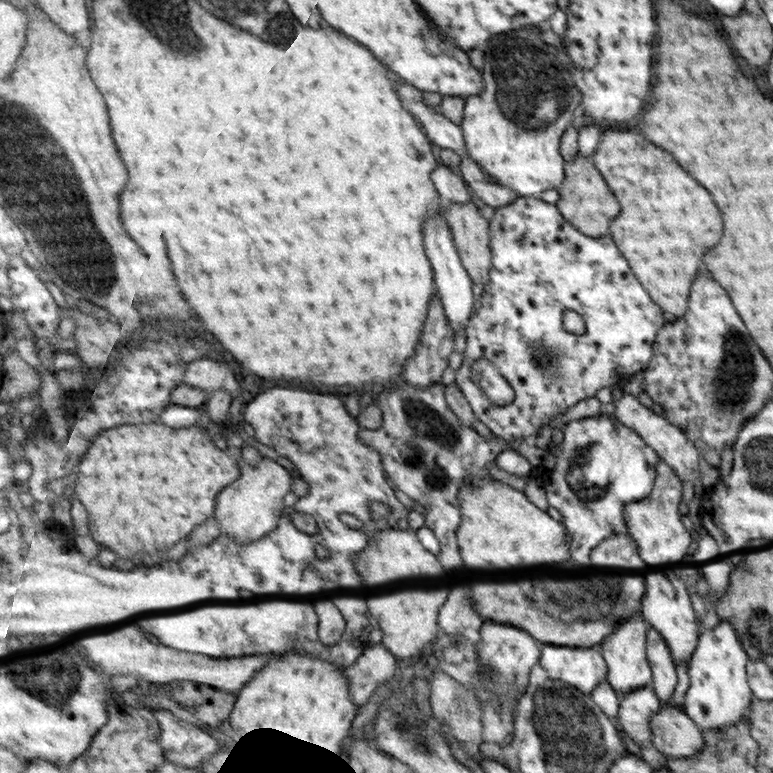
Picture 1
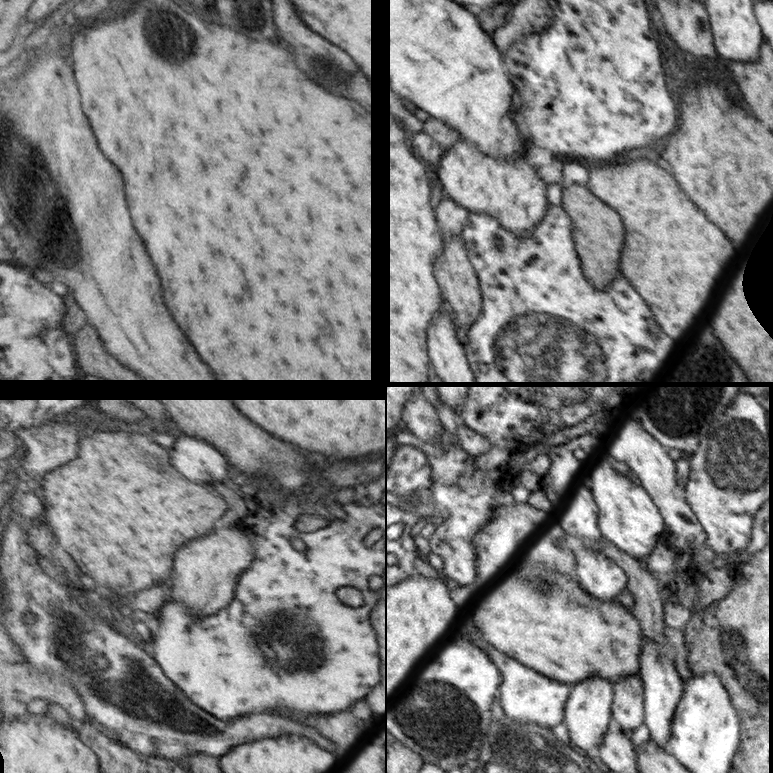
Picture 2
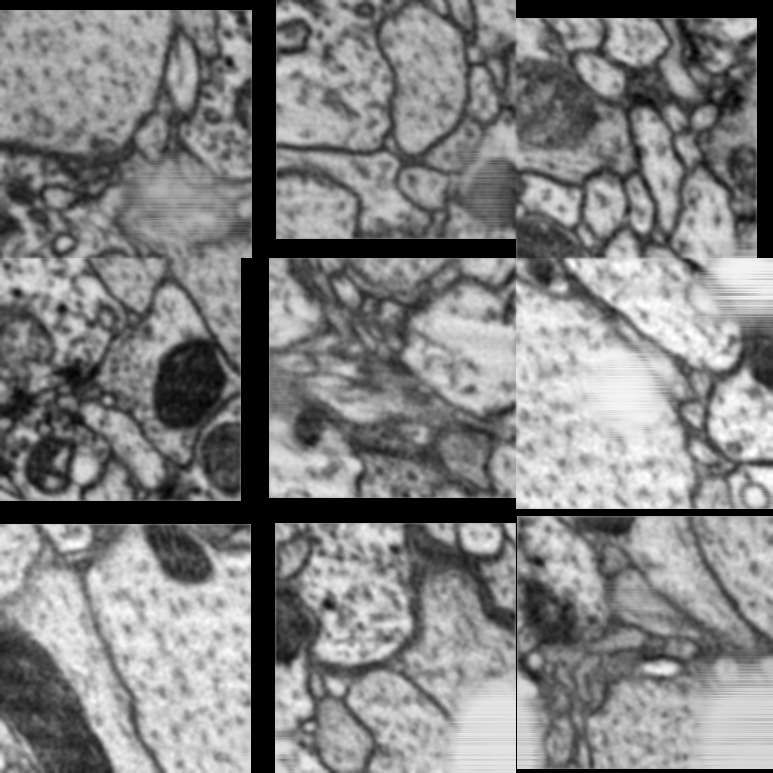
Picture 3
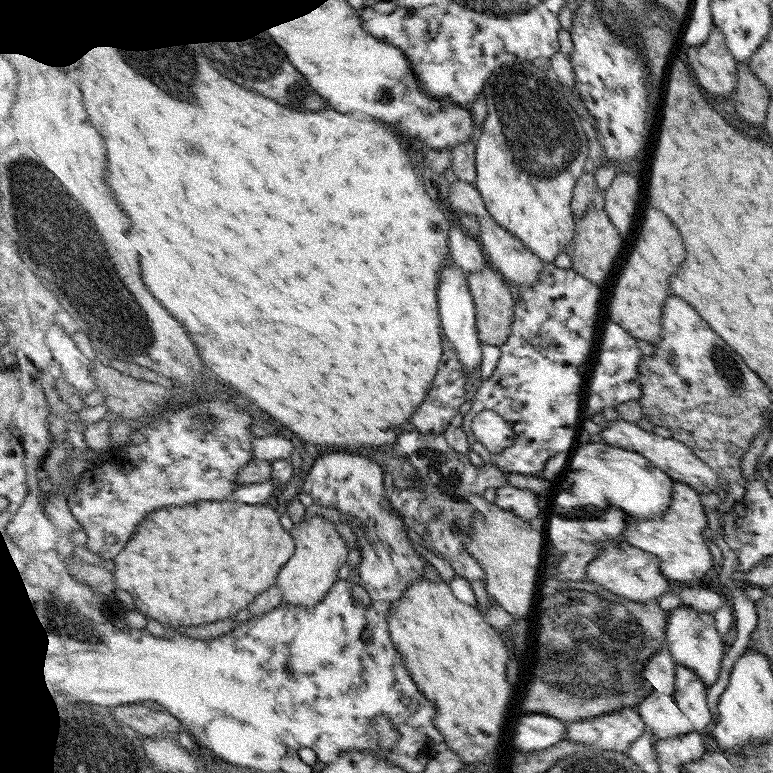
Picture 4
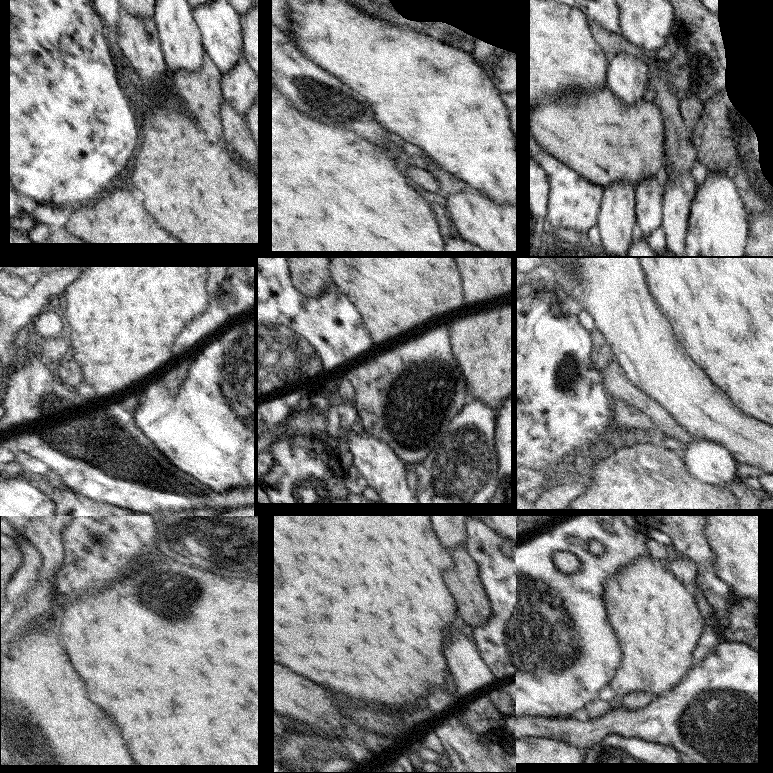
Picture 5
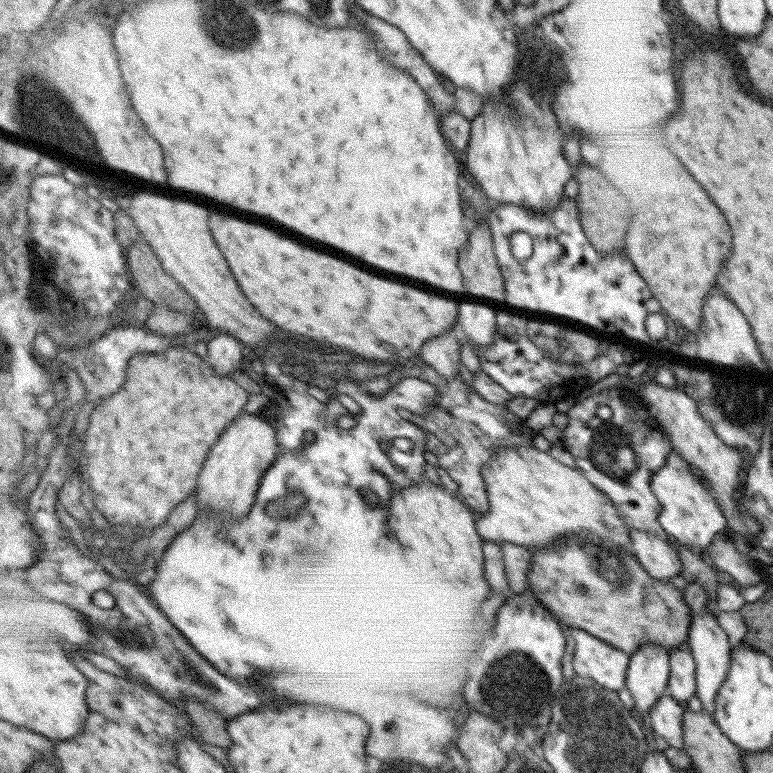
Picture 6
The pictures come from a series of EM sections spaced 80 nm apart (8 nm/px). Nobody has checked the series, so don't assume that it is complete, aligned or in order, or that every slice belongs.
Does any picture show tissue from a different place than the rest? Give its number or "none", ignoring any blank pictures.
none

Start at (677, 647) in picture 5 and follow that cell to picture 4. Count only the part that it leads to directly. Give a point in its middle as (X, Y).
(453, 651)

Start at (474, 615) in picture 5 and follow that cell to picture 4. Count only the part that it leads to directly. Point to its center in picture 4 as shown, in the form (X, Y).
(496, 316)

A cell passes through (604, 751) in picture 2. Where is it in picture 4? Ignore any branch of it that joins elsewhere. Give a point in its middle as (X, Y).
(674, 753)

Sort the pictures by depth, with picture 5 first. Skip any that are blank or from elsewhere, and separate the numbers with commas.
5, 2, 6, 3, 1, 4

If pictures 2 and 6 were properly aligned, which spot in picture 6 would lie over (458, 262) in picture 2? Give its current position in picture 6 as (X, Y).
(486, 270)

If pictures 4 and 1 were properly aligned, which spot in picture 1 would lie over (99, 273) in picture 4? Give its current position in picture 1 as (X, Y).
(72, 211)

